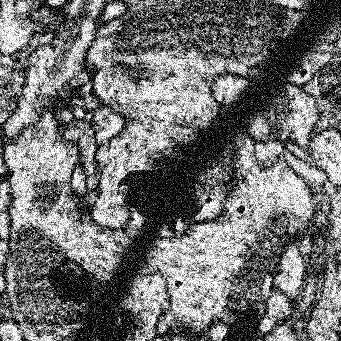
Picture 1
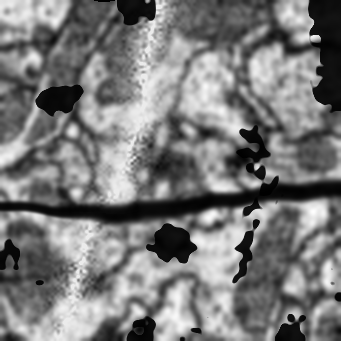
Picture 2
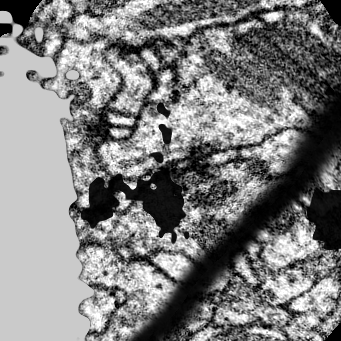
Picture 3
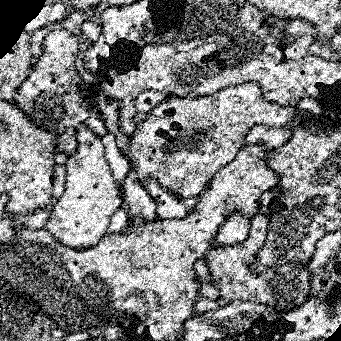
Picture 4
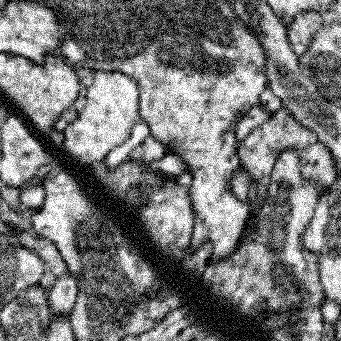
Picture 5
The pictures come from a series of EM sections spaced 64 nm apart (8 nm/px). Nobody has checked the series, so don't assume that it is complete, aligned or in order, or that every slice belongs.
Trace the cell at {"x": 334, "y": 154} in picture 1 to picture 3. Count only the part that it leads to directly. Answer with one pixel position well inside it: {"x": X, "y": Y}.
{"x": 279, "y": 287}

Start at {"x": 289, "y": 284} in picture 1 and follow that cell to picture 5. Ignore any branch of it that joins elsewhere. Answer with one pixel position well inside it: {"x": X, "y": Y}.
{"x": 62, "y": 297}

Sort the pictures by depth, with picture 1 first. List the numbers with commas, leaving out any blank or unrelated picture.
1, 3, 2, 5, 4

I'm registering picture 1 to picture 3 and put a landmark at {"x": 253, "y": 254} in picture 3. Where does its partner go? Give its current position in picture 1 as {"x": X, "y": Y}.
{"x": 296, "y": 157}

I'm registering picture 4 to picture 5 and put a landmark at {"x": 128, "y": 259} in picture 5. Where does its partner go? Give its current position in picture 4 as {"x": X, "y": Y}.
{"x": 197, "y": 43}

